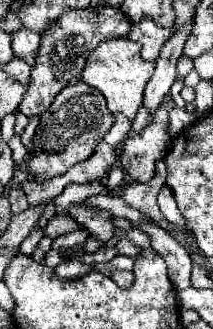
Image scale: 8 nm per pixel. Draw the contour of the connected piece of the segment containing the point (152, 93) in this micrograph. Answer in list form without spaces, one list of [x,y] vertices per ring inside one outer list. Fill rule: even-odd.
[[[191,25],[175,31],[171,41],[167,41],[167,45],[163,47],[161,57],[155,61],[155,73],[149,79],[149,83],[145,87],[145,95],[143,95],[143,107],[149,113],[159,109],[159,105],[163,103],[165,95],[169,93],[169,89],[175,81],[175,75],[177,75],[175,65],[177,65],[177,59],[181,57],[181,51],[189,37],[189,31],[191,31]]]

